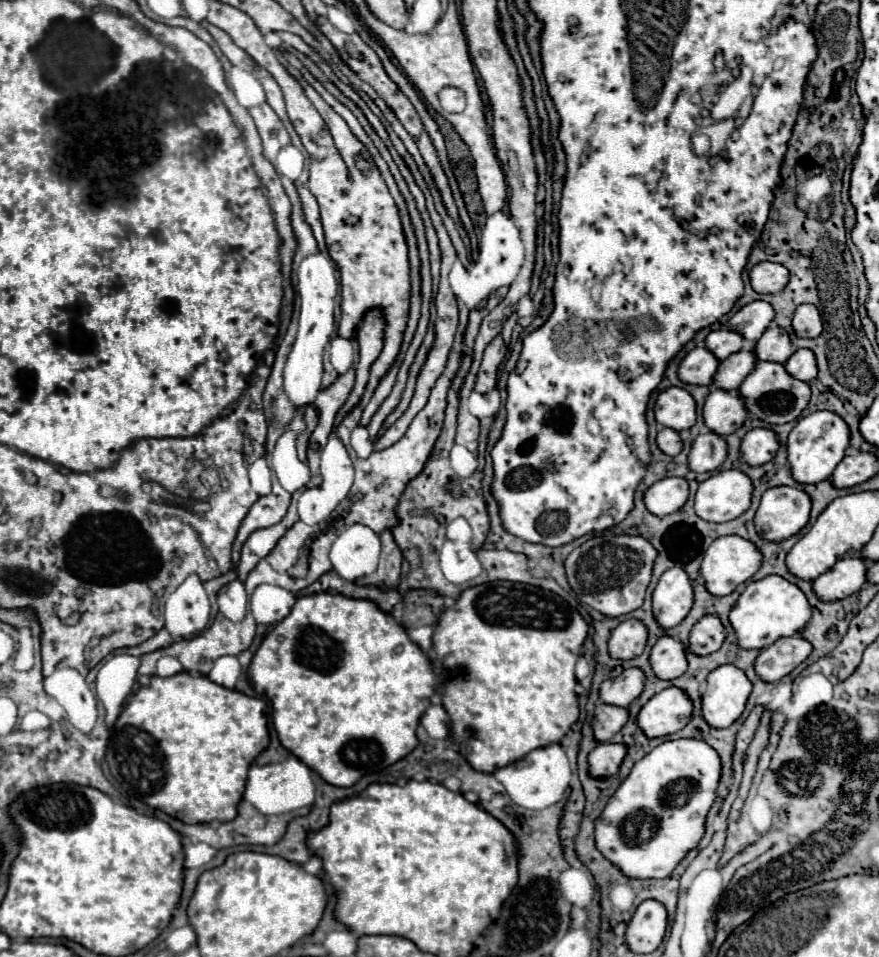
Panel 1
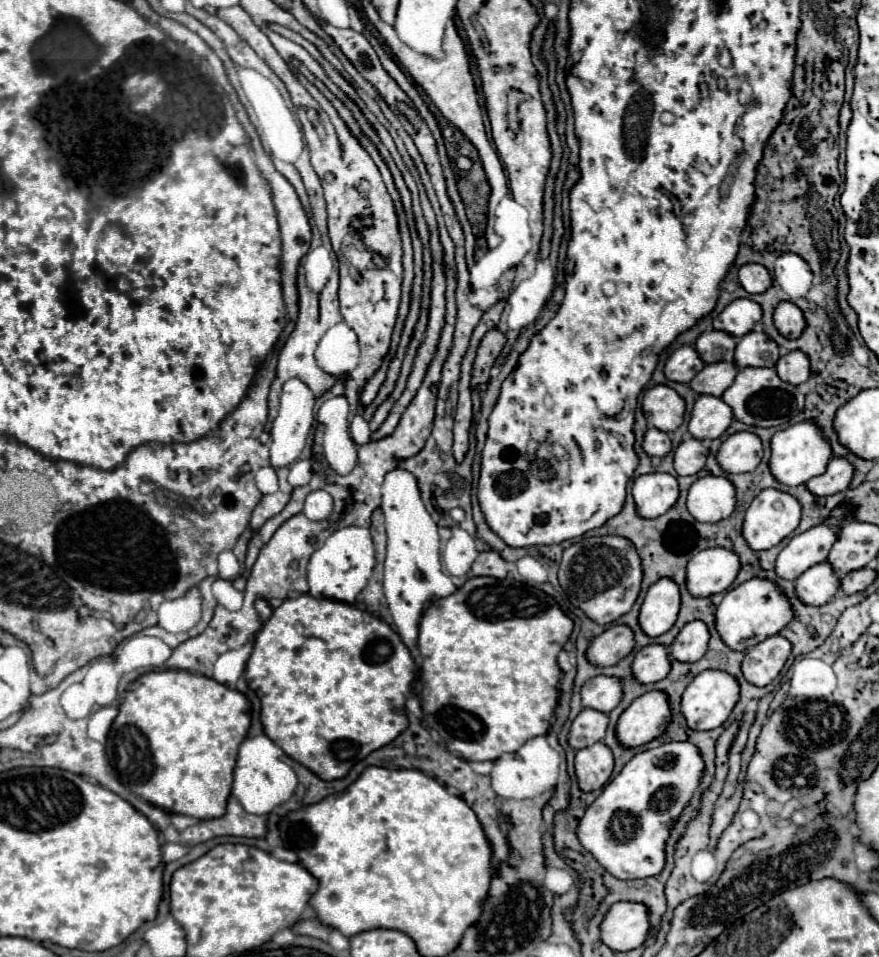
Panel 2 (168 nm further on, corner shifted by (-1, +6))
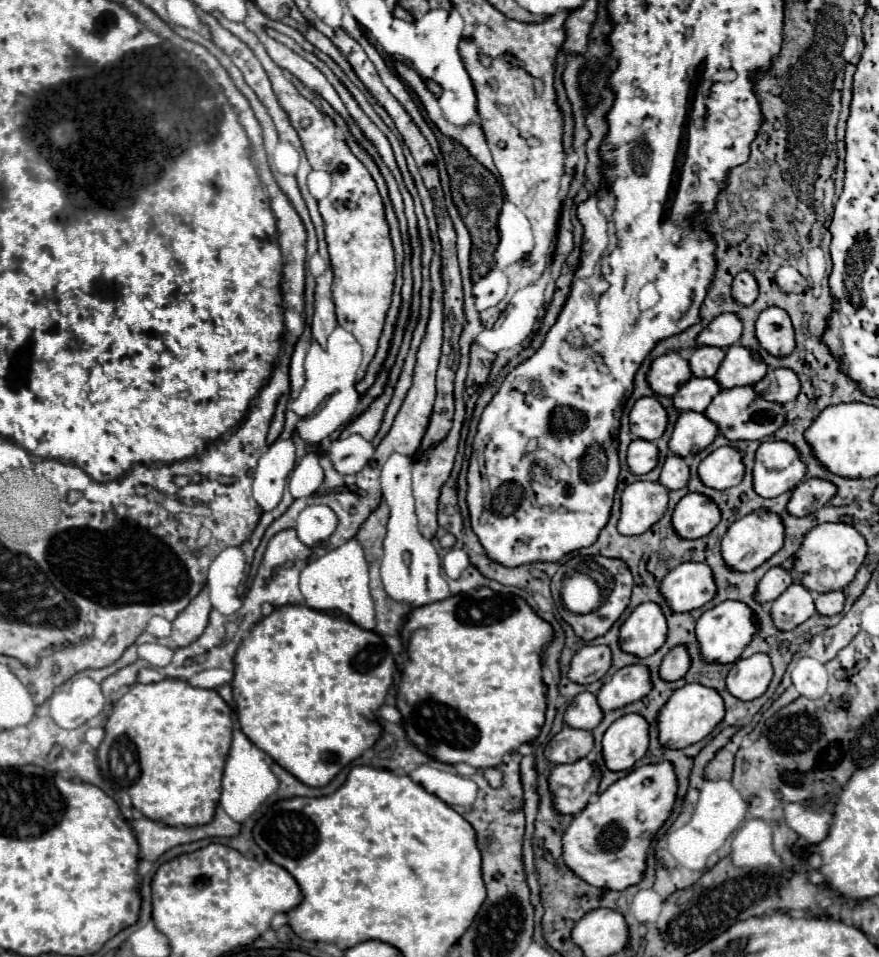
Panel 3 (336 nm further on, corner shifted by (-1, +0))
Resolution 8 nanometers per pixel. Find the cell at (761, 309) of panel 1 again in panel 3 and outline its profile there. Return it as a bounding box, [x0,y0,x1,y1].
[697,313,741,349]

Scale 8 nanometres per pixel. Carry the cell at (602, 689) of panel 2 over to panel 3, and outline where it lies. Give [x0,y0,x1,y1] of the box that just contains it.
[563,693,603,729]

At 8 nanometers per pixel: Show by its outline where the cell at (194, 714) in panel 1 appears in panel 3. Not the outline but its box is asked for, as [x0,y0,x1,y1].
[97,679,233,825]

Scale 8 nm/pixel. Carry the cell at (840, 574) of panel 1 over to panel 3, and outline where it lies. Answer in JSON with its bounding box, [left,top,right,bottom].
[769,583,815,631]

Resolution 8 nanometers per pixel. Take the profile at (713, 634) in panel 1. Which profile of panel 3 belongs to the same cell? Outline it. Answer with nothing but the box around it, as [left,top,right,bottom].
[659,647,691,681]

